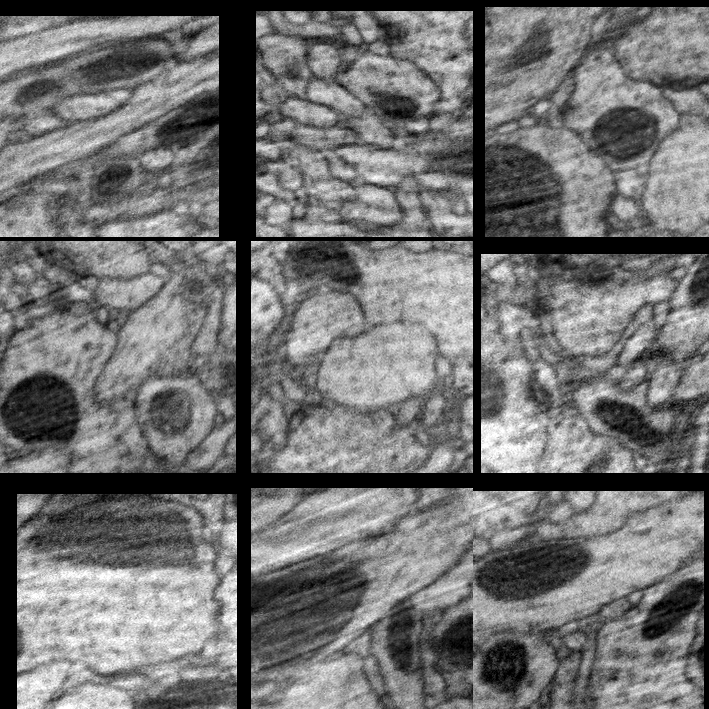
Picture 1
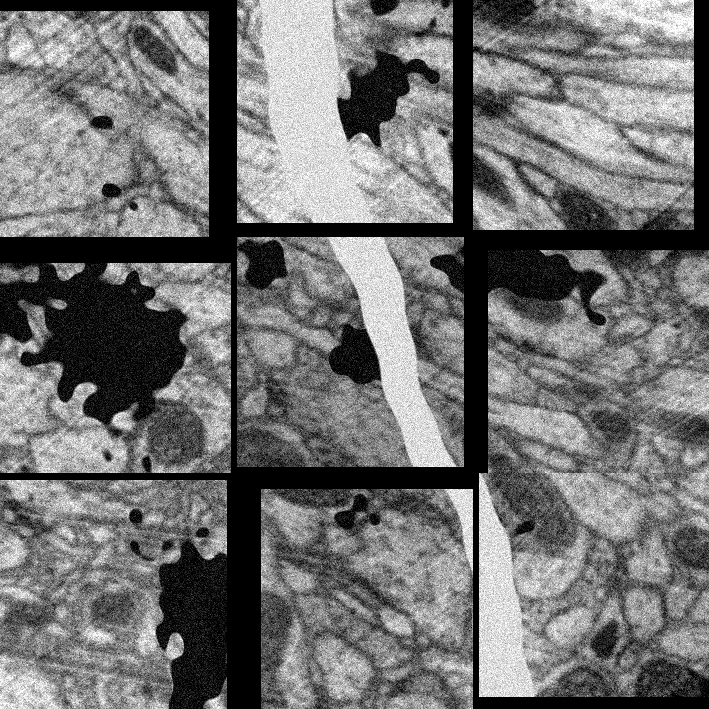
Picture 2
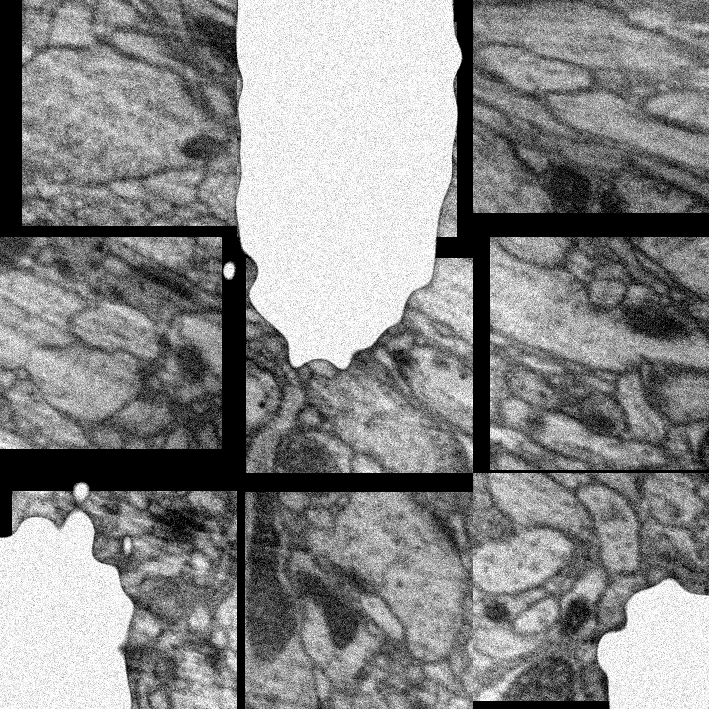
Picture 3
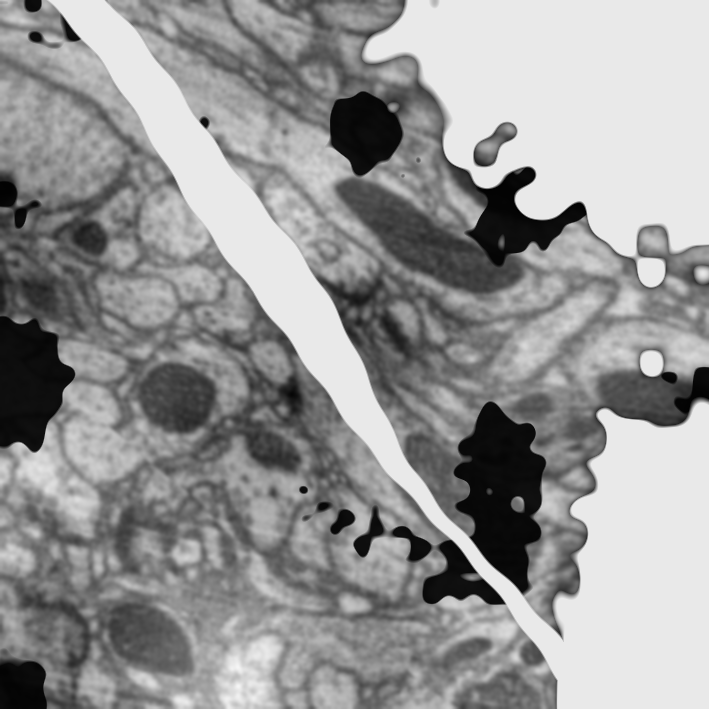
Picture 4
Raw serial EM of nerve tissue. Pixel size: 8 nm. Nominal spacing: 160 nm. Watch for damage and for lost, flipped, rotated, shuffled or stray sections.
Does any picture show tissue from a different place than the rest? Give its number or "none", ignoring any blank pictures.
none

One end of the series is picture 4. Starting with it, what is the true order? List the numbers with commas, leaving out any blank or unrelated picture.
4, 2, 3, 1

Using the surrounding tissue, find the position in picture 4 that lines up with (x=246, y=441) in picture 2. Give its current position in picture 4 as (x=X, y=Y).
(x=260, y=430)

